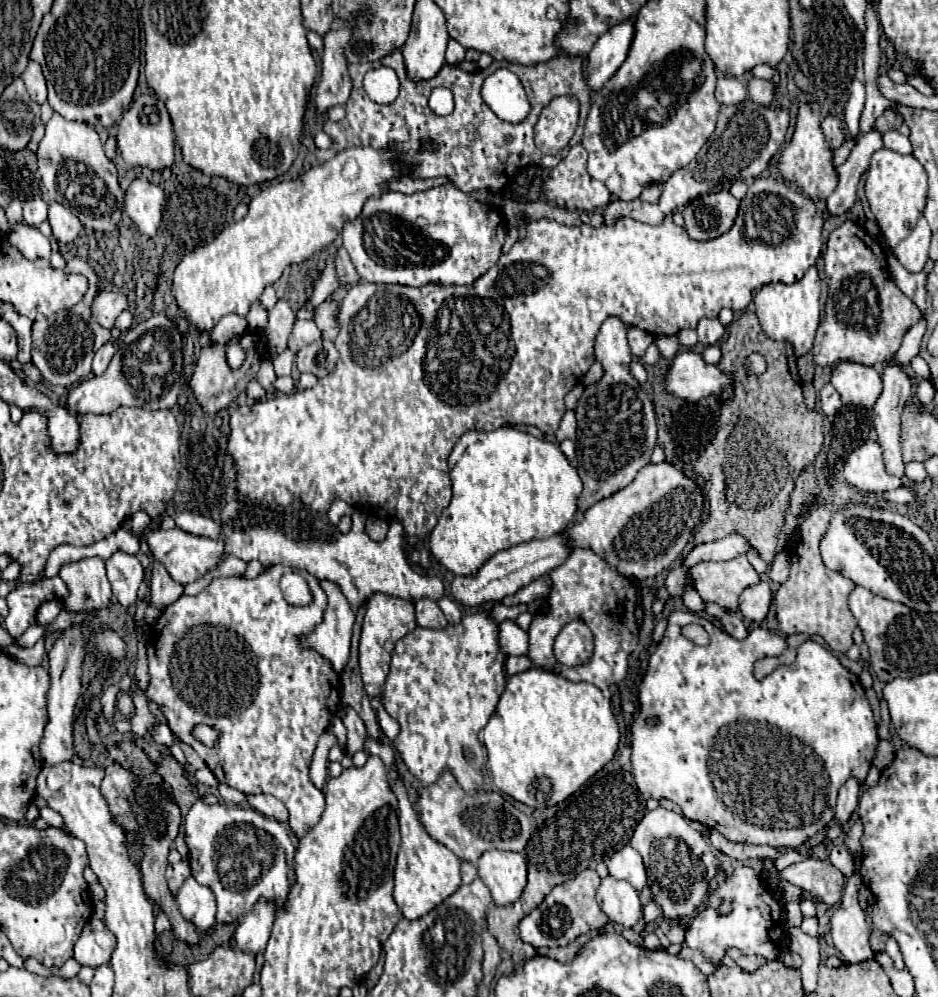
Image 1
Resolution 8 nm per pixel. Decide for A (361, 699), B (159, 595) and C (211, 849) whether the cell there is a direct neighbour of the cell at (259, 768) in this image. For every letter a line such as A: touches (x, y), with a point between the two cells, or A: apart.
A: touches (341, 688)
B: touches (171, 603)
C: touches (290, 830)

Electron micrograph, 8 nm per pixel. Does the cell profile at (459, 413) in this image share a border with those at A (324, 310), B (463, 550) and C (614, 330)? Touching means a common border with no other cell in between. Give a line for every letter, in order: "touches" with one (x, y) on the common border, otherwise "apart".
A: touches (338, 322)
B: touches (449, 474)
C: touches (599, 330)

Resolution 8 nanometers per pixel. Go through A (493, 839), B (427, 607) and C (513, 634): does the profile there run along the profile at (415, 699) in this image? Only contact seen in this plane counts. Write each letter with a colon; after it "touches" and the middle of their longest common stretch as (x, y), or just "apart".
A: touches (456, 780)
B: touches (432, 627)
C: touches (497, 641)

